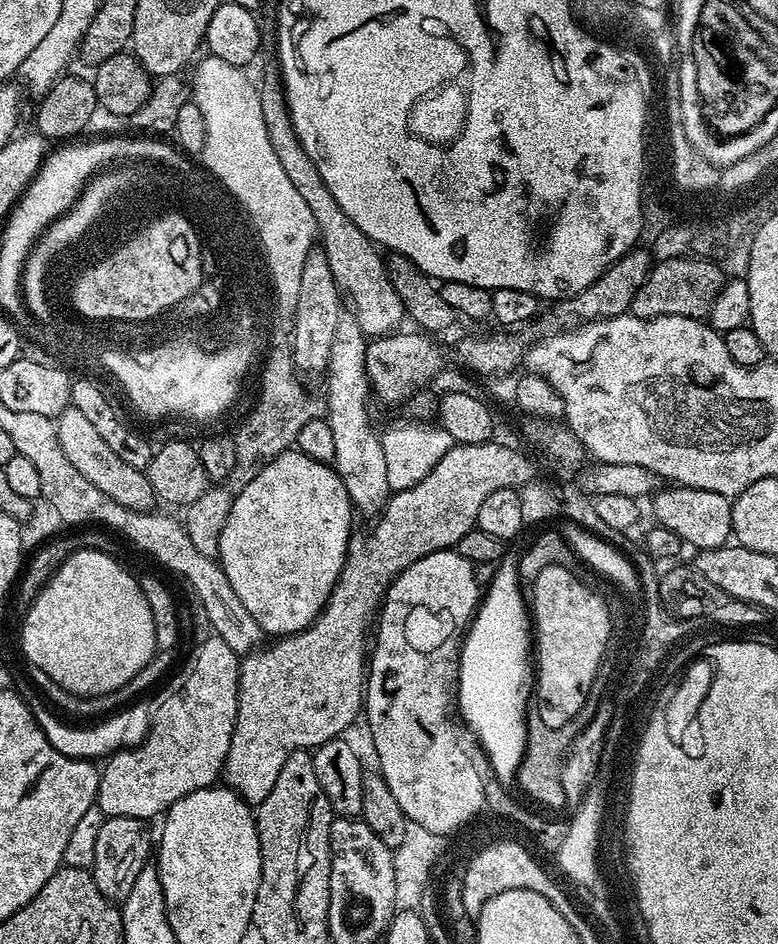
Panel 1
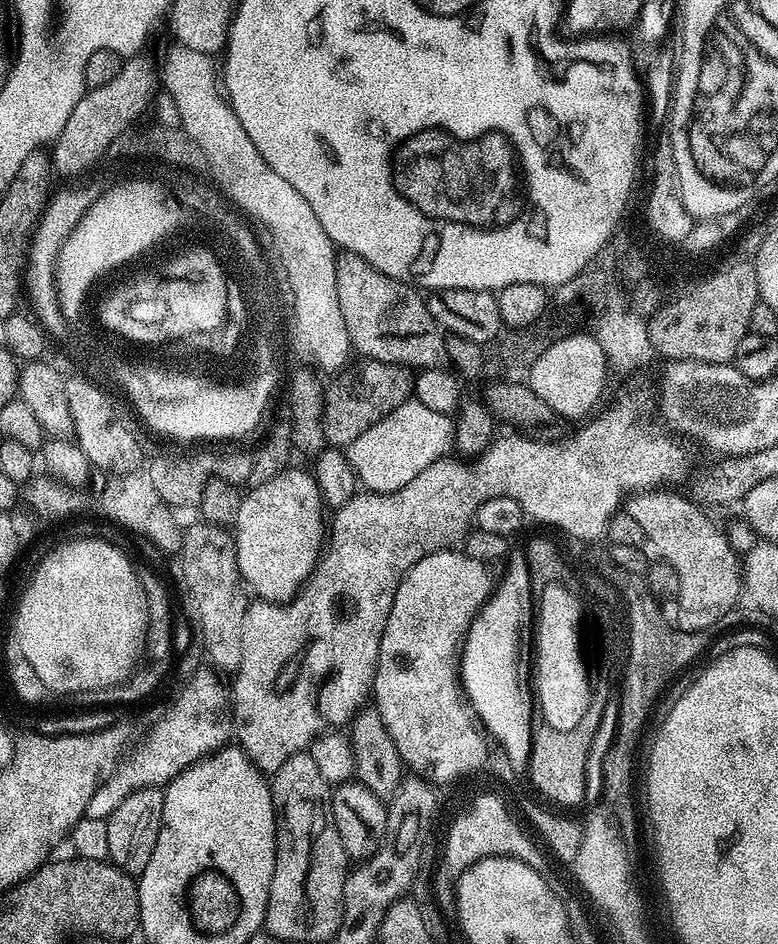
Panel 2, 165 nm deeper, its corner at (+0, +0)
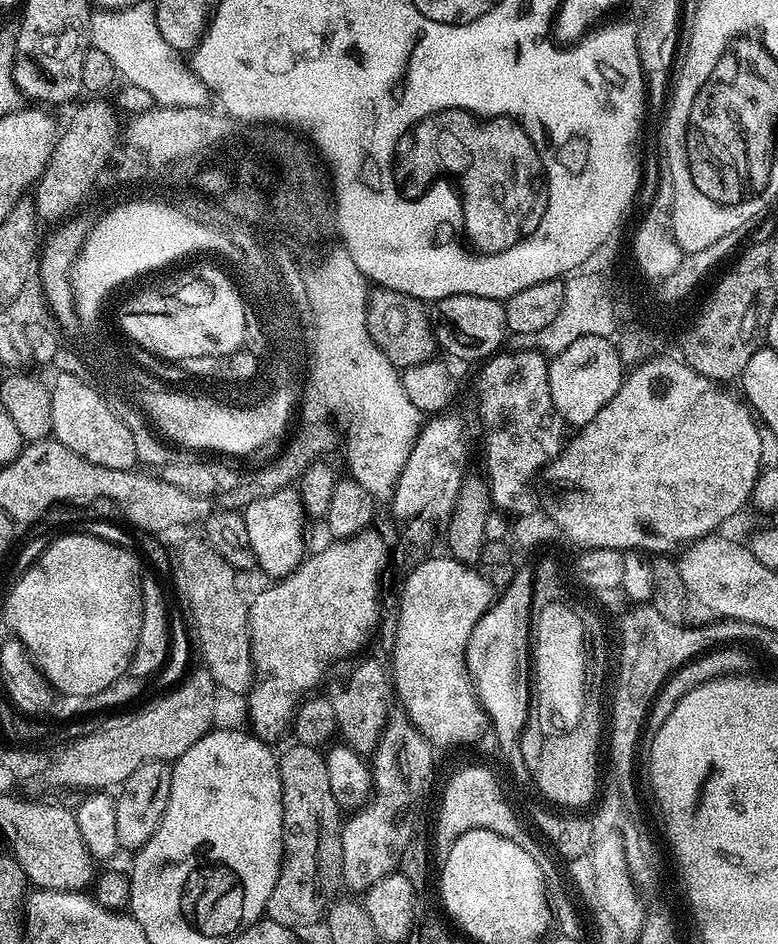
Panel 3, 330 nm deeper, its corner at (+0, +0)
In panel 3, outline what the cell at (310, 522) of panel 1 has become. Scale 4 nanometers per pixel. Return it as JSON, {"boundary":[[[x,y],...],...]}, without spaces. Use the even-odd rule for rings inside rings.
{"boundary":[[[295,487],[283,488],[266,498],[258,498],[254,502],[250,502],[250,506],[243,508],[242,515],[246,522],[246,531],[250,534],[250,546],[256,555],[259,571],[262,570],[266,575],[272,576],[268,578],[283,578],[291,574],[306,555],[306,549],[304,549],[306,515],[297,489]]]}

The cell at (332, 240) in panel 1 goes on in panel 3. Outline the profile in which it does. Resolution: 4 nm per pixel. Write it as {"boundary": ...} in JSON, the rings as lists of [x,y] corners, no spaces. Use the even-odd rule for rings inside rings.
{"boundary":[[[375,289],[369,297],[367,322],[375,344],[397,369],[403,370],[418,362],[433,359],[432,321],[425,301],[398,291]]]}

